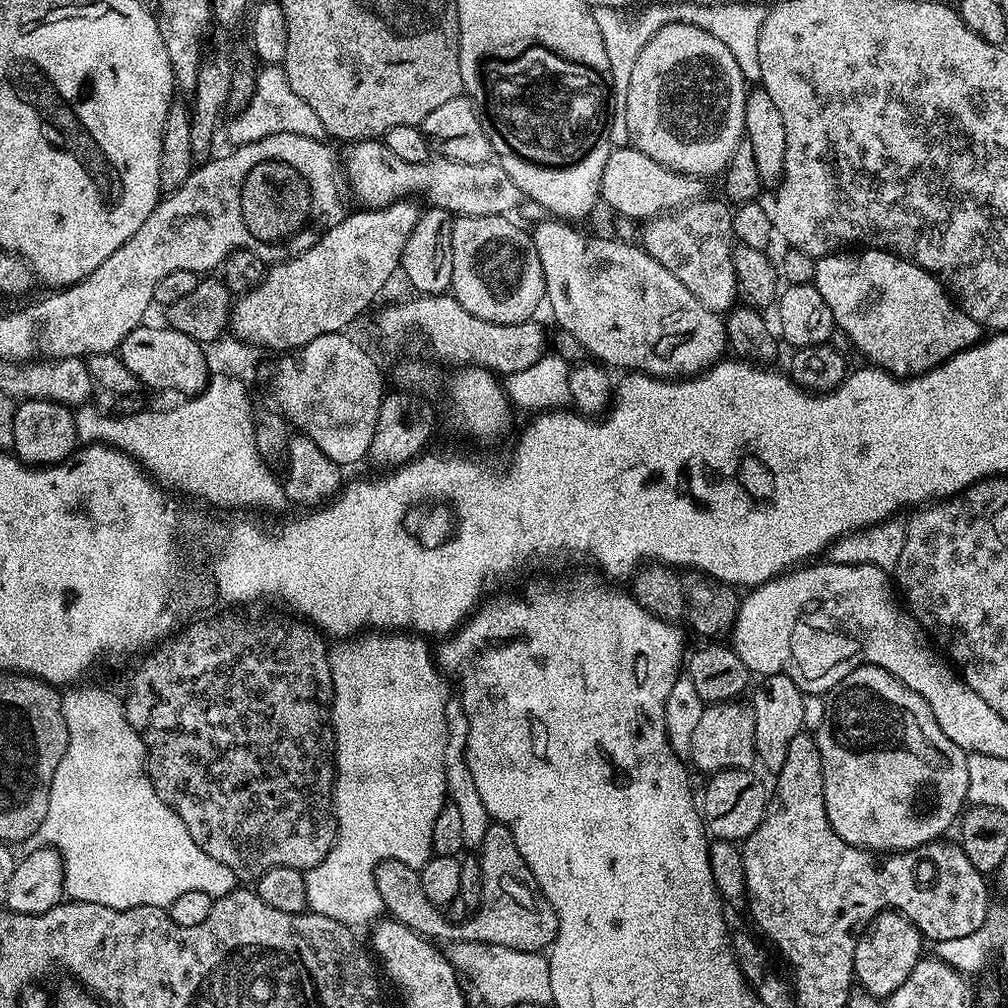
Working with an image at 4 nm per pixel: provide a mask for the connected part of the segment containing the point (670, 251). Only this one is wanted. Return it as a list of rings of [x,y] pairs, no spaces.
[[[701,198],[693,204],[687,204],[684,208],[677,208],[675,212],[665,212],[662,216],[654,216],[643,225],[644,233],[638,237],[639,243],[649,252],[702,306],[706,306],[712,312],[727,313],[737,303],[738,291],[736,288],[736,271],[732,254],[734,251],[734,237],[732,235],[732,208],[723,199],[708,200]]]

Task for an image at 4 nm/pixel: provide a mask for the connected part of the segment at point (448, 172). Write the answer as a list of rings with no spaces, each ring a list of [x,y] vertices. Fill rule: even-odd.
[[[383,139],[358,140],[347,145],[348,153],[342,156],[342,172],[346,177],[346,184],[352,187],[356,195],[357,205],[364,208],[384,208],[396,200],[416,198],[421,192],[434,208],[445,208],[457,216],[508,216],[515,213],[522,203],[522,193],[518,186],[514,186],[514,178],[506,174],[506,170],[499,162],[475,164],[474,162],[454,162],[443,158],[430,158],[421,164],[405,162],[384,145]]]

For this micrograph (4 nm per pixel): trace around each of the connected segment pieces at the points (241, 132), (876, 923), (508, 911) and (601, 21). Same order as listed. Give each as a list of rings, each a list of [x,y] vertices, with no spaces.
[[[264,66],[259,69],[252,85],[252,97],[243,105],[244,108],[228,124],[228,136],[233,145],[239,146],[258,142],[262,138],[270,138],[274,134],[302,134],[306,138],[324,140],[326,133],[322,126],[322,118],[290,90],[290,82],[286,78],[283,67]]]
[[[891,910],[880,912],[864,929],[858,938],[854,950],[854,980],[863,991],[877,998],[887,998],[910,978],[910,970],[922,958],[920,952],[926,947],[926,941],[920,931],[900,912]]]
[[[489,823],[486,838],[482,838],[478,849],[478,859],[482,870],[480,904],[461,924],[452,925],[444,920],[443,911],[426,898],[419,871],[398,861],[381,862],[375,868],[376,886],[381,892],[384,912],[431,942],[475,940],[518,951],[543,953],[556,938],[556,911],[540,893],[534,874],[530,874],[530,866],[526,866],[522,854],[518,854],[518,846],[514,846],[514,838],[506,826]]]
[[[684,2],[684,4],[652,4],[649,8],[647,6],[641,7],[636,14],[638,16],[630,20],[626,17],[629,15],[623,14],[621,9],[618,8],[598,6],[592,9],[594,22],[598,22],[598,30],[602,33],[602,46],[606,46],[606,59],[610,61],[612,87],[610,89],[610,115],[607,122],[608,140],[612,143],[612,147],[629,147],[630,141],[628,139],[628,127],[626,126],[626,90],[630,90],[630,70],[634,70],[634,62],[638,62],[638,54],[642,54],[646,42],[650,42],[650,38],[654,34],[658,34],[658,30],[662,30],[662,26],[689,24],[690,26],[698,26],[698,30],[706,30],[706,34],[714,34],[714,38],[718,38],[718,42],[724,43],[726,50],[730,50],[730,54],[734,54],[734,62],[738,62],[738,70],[742,70],[745,81],[756,82],[760,78],[758,34],[762,34],[762,22],[764,21],[765,11],[765,5],[732,4],[732,2],[726,2],[722,6],[694,6],[690,2]]]

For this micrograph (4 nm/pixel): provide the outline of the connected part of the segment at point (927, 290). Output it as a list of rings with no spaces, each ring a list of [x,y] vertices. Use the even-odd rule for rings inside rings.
[[[865,248],[863,250],[841,250],[833,252],[831,256],[822,256],[816,260],[816,277],[815,286],[818,294],[822,294],[822,298],[826,298],[826,306],[830,306],[832,317],[836,323],[837,329],[848,335],[848,340],[865,356],[869,365],[881,368],[883,372],[888,372],[891,376],[897,378],[907,378],[909,376],[920,376],[924,372],[936,368],[939,364],[944,364],[954,354],[965,352],[967,348],[973,348],[980,343],[982,339],[982,329],[978,322],[974,322],[974,318],[970,318],[970,314],[966,314],[960,309],[959,303],[946,291],[940,281],[935,280],[926,270],[922,270],[916,264],[911,264],[908,260],[902,260],[899,256],[895,256],[893,252],[882,252],[878,248]]]

